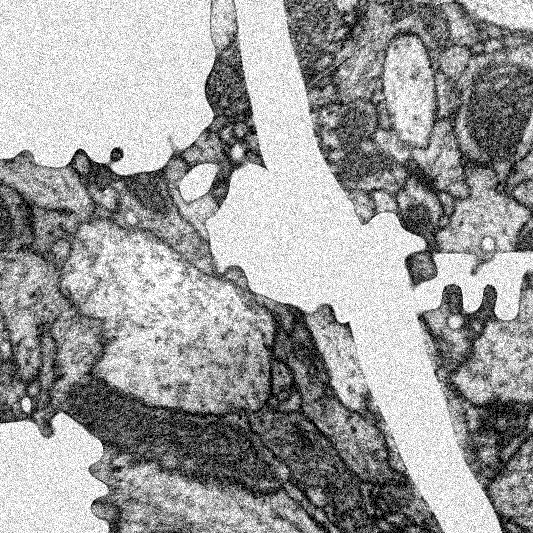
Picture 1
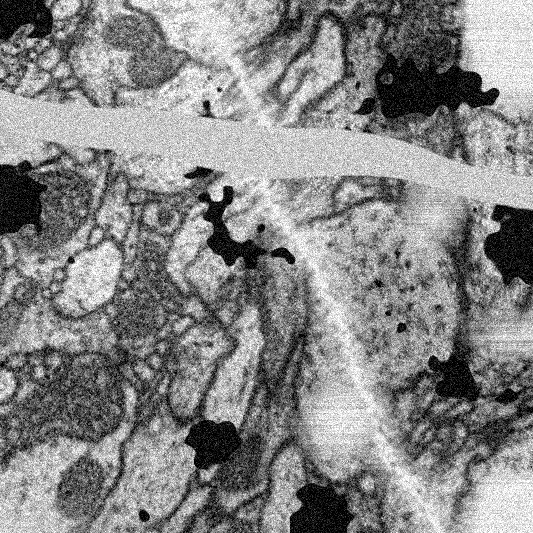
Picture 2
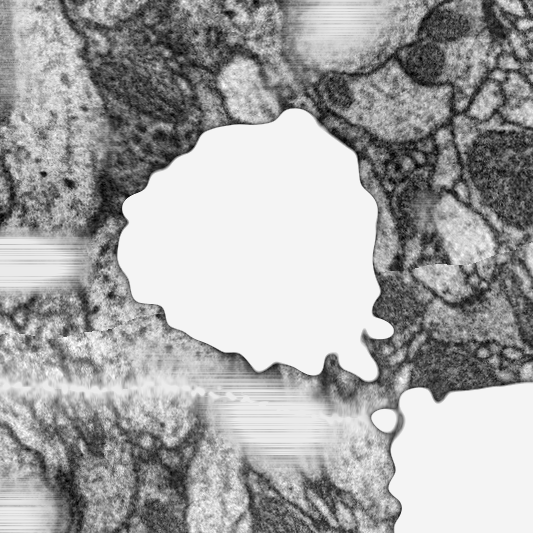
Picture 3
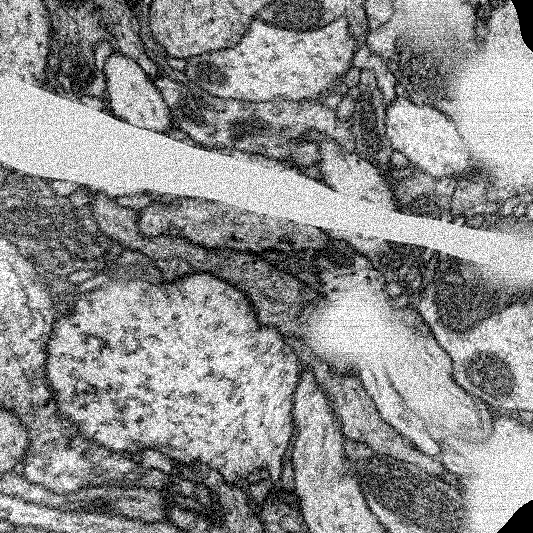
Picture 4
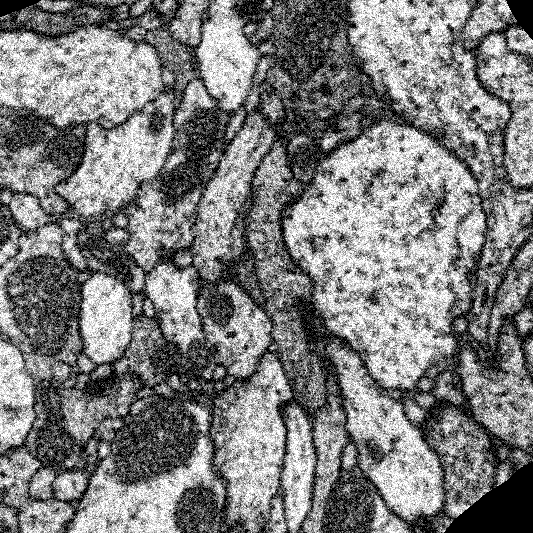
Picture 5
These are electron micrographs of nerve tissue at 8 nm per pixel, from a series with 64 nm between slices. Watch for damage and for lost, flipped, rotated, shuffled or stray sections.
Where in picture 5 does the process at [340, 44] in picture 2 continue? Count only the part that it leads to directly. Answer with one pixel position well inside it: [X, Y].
[228, 62]

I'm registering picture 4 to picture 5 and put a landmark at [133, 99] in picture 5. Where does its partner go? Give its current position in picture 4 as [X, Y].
[199, 38]

